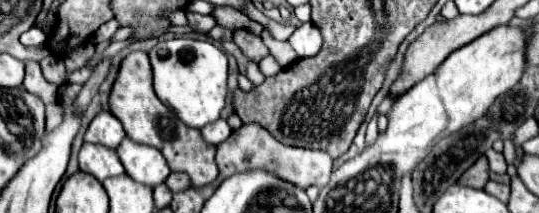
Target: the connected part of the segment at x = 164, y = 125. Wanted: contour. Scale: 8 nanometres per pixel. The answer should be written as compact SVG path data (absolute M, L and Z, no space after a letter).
M133 51L121 61L117 79L109 93L109 109L121 121L129 139L157 147L167 159L171 171L187 173L191 177L191 185L201 187L217 177L219 171L215 165L215 147L207 145L197 129L183 125L173 111L159 101L153 91L153 73L145 51Z

